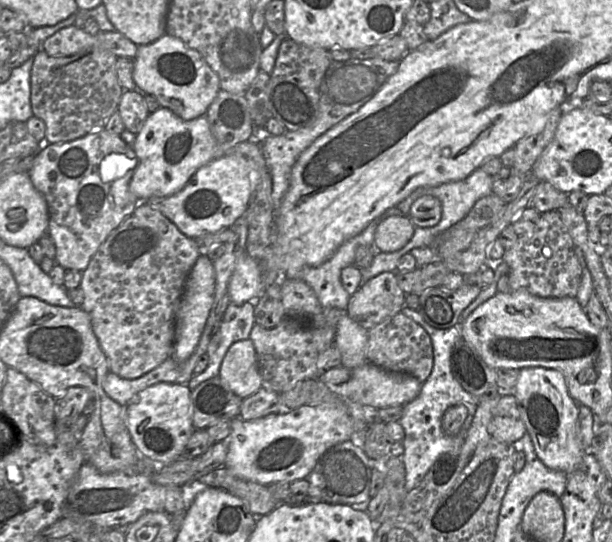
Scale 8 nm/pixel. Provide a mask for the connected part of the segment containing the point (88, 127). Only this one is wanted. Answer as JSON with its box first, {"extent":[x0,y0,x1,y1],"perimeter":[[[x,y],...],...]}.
{"extent":[31,49,124,144],"perimeter":[[[84,49],[69,57],[52,57],[39,51],[33,57],[31,108],[33,116],[45,123],[50,144],[70,142],[105,128],[124,92],[117,78],[117,58],[103,49]]]}

